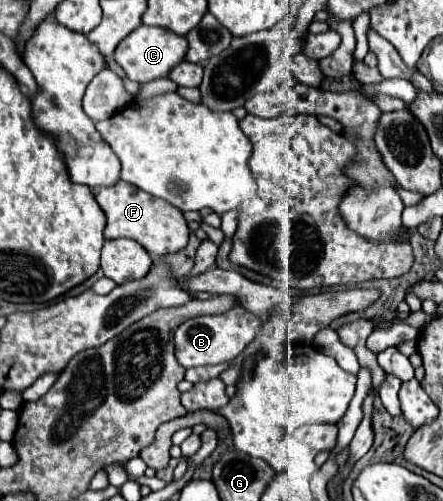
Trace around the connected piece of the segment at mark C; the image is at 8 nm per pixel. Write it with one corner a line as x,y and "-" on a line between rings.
140,25
136,31
132,31
114,51
116,63
126,71
128,79
138,81
138,83
148,83
160,77
166,77
174,65
184,61
188,49
188,41
182,35
172,33
170,29
164,27
150,27
150,25

